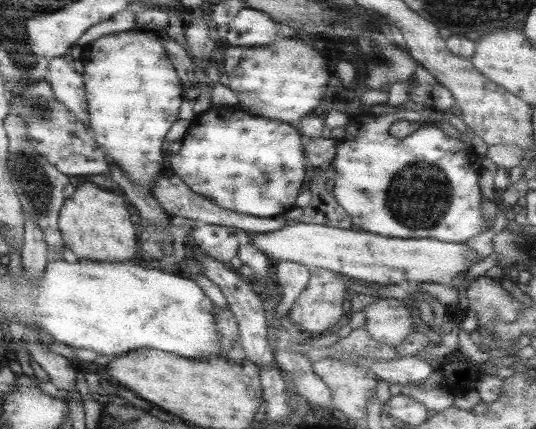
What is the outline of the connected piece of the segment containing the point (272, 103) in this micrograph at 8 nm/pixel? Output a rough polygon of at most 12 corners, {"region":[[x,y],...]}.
{"region":[[301,40],[220,48],[248,115],[292,124],[325,95],[324,56]]}

